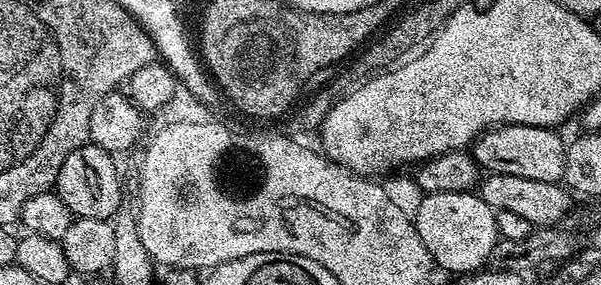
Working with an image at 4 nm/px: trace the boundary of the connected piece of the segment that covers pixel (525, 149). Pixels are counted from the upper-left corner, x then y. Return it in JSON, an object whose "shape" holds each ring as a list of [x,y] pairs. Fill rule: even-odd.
{"shape":[[[507,123],[484,131],[472,144],[471,154],[485,173],[511,173],[511,177],[527,177],[531,181],[561,183],[565,177],[567,143],[557,134],[548,127]]]}

